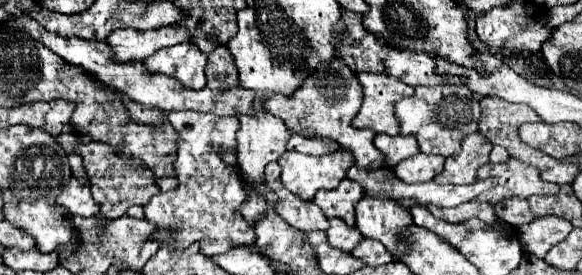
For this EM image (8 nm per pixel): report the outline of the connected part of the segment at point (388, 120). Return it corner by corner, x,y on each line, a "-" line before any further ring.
359,74
359,82
365,96
359,114
351,124
355,128
371,128
377,134
383,132
389,136
397,136
401,128
395,116
395,102
411,96
415,88
387,74

